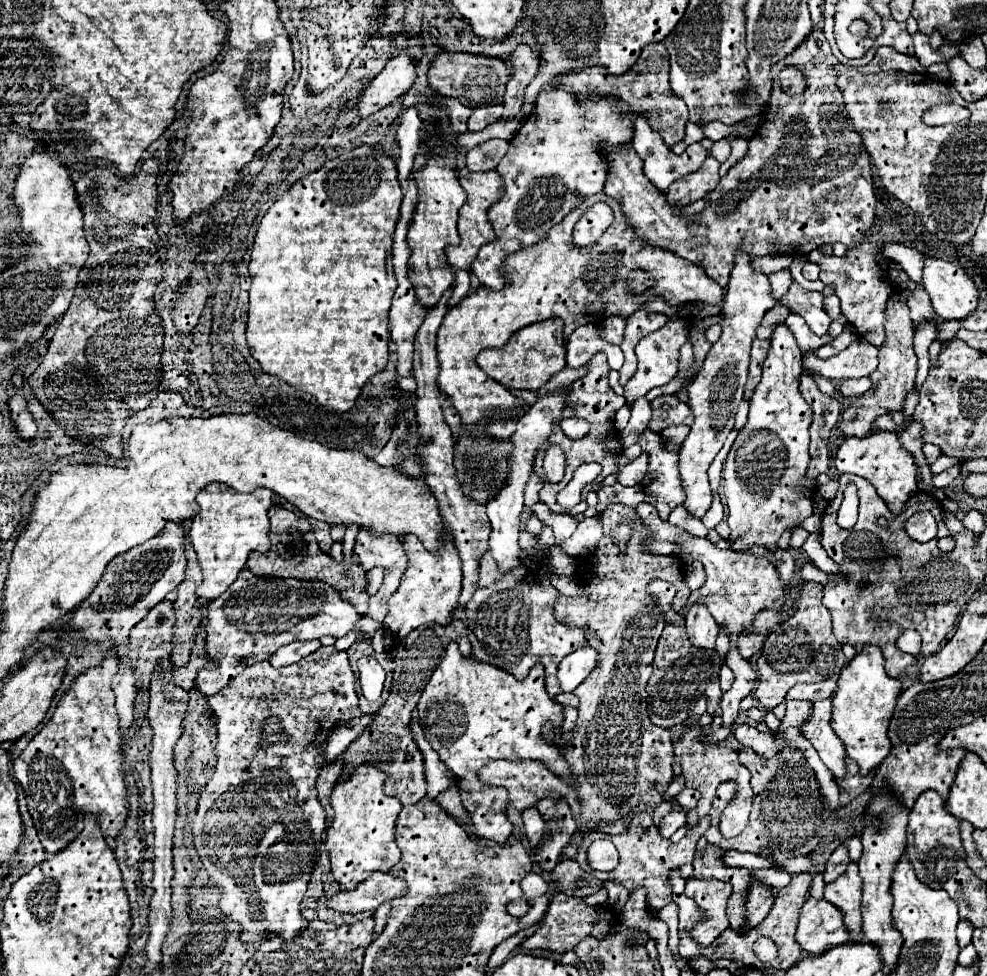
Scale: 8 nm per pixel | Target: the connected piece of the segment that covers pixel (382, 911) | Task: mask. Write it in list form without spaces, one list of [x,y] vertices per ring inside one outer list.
[[[383,904],[375,910],[375,934],[381,934],[383,928],[385,928],[385,922],[387,922],[387,916],[389,916],[389,910],[391,910],[391,904]]]

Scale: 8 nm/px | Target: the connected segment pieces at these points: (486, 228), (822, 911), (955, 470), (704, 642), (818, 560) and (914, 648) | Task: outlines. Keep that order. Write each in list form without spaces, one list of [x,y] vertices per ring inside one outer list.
[[[491,170],[491,172],[469,172],[467,176],[461,176],[461,184],[465,184],[465,178],[467,178],[467,186],[465,186],[467,202],[459,210],[459,224],[457,224],[461,244],[447,248],[447,260],[455,270],[469,270],[479,248],[483,244],[489,244],[489,242],[495,240],[495,230],[493,230],[491,222],[487,220],[487,208],[493,206],[495,202],[499,202],[499,196],[505,194],[503,180],[499,178],[499,174],[495,170]]]
[[[807,898],[797,928],[797,942],[809,954],[823,954],[831,946],[845,944],[849,940],[847,928],[843,926],[843,914],[831,906],[825,898]]]
[[[953,466],[953,468],[945,470],[945,472],[933,474],[931,482],[933,482],[933,486],[935,486],[935,488],[945,488],[945,486],[949,486],[955,478],[959,478],[959,474],[961,474],[961,468],[959,468],[959,466]]]
[[[691,606],[691,610],[685,616],[685,628],[693,646],[697,648],[715,646],[719,628],[715,626],[715,620],[711,618],[711,614],[707,614],[705,606]]]
[[[811,534],[807,538],[807,542],[803,544],[803,550],[807,552],[809,560],[825,574],[837,574],[837,564],[827,556],[827,552],[823,552],[823,546],[819,546],[819,538],[815,534]]]
[[[907,630],[901,634],[901,638],[897,640],[897,646],[901,652],[907,652],[907,654],[919,654],[919,648],[921,648],[921,636],[913,630]]]

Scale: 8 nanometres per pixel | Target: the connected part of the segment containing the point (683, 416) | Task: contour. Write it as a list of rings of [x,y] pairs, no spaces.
[[[659,396],[653,400],[653,418],[649,422],[649,428],[655,432],[661,432],[663,428],[671,424],[687,424],[691,426],[693,414],[691,408],[677,400],[677,396]]]

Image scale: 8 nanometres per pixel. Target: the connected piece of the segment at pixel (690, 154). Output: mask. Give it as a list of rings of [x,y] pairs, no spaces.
[[[637,114],[637,118],[635,118],[635,138],[633,138],[631,146],[635,148],[635,152],[637,152],[639,158],[643,160],[643,174],[645,174],[661,192],[665,192],[671,182],[675,182],[675,180],[679,180],[679,178],[691,174],[691,172],[699,170],[701,164],[705,162],[705,158],[713,156],[715,160],[725,162],[725,160],[729,158],[729,154],[731,154],[731,146],[729,146],[731,140],[733,140],[733,138],[723,138],[723,140],[715,142],[709,150],[703,148],[701,144],[691,144],[691,146],[687,146],[687,152],[685,152],[685,154],[675,156],[675,154],[665,146],[665,142],[663,142],[661,136],[657,134],[657,130],[653,130],[653,128],[649,126],[649,122],[647,122],[641,114]]]

